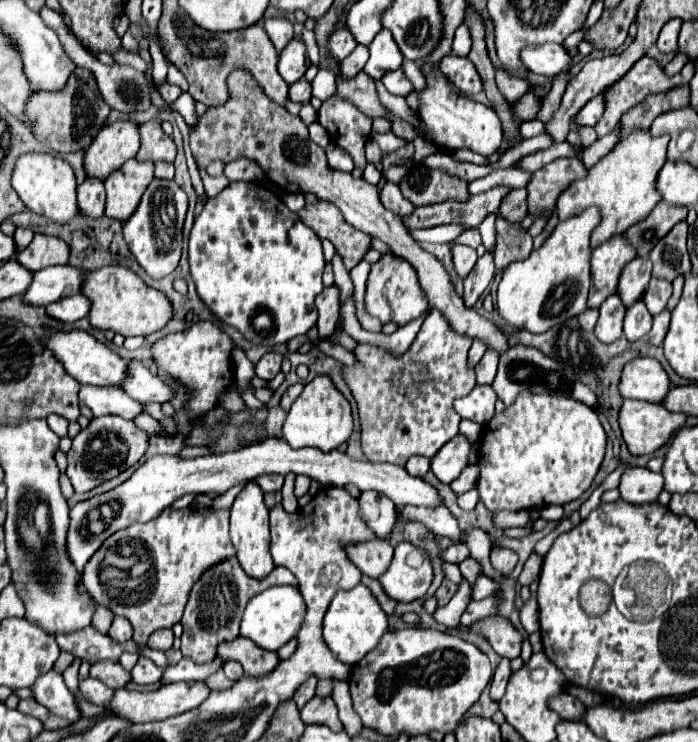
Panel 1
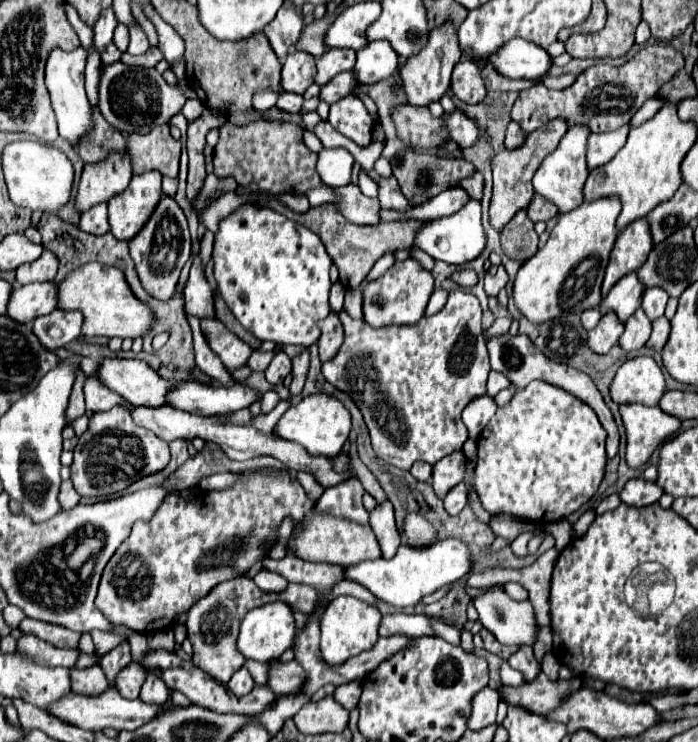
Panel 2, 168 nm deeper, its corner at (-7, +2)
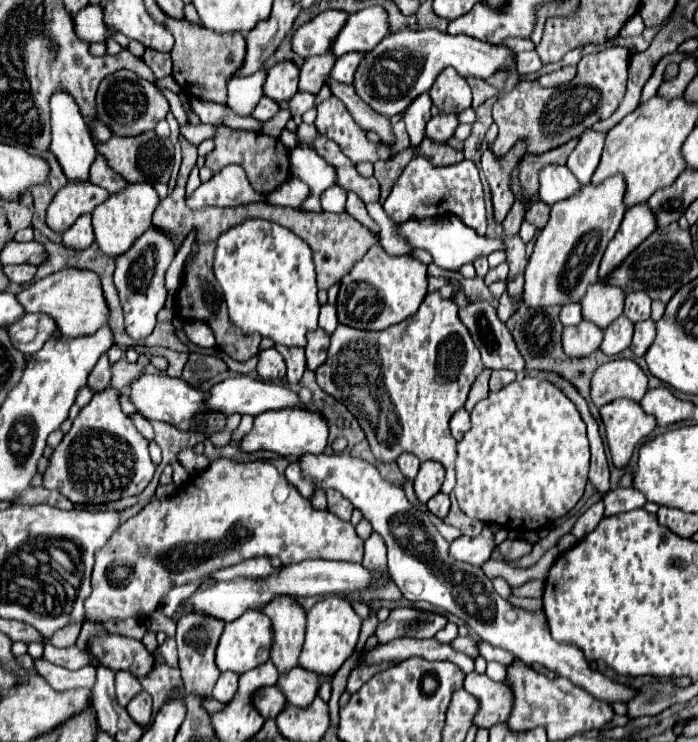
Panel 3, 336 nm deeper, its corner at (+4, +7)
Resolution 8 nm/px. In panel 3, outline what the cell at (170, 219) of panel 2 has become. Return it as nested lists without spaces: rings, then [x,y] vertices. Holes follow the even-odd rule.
[[[150,228],[136,240],[136,246],[130,248],[124,256],[116,258],[116,272],[114,272],[114,286],[118,290],[122,310],[124,310],[124,328],[132,340],[144,340],[150,336],[156,324],[156,312],[164,306],[168,298],[168,290],[164,288],[164,272],[174,260],[176,250],[172,248],[172,240],[164,236],[164,232],[156,232]]]

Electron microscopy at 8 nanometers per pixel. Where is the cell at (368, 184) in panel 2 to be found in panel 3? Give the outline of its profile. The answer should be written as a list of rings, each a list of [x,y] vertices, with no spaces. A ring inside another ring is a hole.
[[[352,191],[348,192],[348,198],[346,198],[346,212],[348,212],[354,220],[358,220],[364,228],[368,228],[370,234],[378,236],[378,232],[380,232],[378,224],[368,216],[365,204],[360,200],[358,195],[354,194]]]

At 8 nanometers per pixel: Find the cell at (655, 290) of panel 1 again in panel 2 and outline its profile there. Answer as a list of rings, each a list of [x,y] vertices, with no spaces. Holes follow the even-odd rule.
[[[649,287],[649,289],[645,289],[643,305],[641,307],[647,313],[647,317],[653,321],[653,319],[663,315],[667,299],[669,299],[669,295],[667,295],[665,289],[661,289],[661,287]]]

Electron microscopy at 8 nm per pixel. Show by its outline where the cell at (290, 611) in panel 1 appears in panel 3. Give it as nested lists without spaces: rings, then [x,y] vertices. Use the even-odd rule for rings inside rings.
[[[244,612],[244,616],[232,624],[224,626],[220,636],[220,644],[216,648],[216,666],[220,672],[236,672],[244,674],[270,658],[272,648],[272,626],[268,624],[268,616],[264,612]]]

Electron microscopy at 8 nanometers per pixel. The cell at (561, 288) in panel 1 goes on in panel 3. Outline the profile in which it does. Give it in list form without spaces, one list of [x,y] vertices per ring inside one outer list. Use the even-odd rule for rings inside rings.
[[[612,176],[602,184],[582,186],[574,196],[556,202],[550,222],[538,234],[534,254],[526,266],[524,302],[530,308],[580,302],[584,290],[598,282],[600,258],[624,218],[624,178]]]

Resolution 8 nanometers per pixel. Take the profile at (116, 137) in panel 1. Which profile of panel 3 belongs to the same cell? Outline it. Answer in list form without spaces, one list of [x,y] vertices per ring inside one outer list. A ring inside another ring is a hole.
[[[66,184],[50,202],[46,212],[46,224],[54,232],[68,230],[78,216],[90,214],[100,206],[110,194],[98,188],[96,184]]]

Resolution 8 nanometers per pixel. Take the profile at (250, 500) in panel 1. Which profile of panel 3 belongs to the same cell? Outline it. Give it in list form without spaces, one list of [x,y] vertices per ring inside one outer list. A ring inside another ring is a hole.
[[[280,598],[274,600],[274,604],[270,604],[268,608],[264,608],[264,614],[270,618],[274,630],[270,660],[282,676],[296,666],[296,660],[300,656],[300,648],[304,642],[306,610],[300,608],[296,600]]]

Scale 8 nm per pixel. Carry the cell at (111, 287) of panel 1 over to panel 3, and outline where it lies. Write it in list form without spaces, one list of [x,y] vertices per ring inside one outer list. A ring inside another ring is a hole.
[[[66,268],[64,272],[56,272],[30,284],[20,294],[16,294],[16,298],[26,314],[40,312],[50,316],[58,330],[68,338],[92,334],[108,322],[108,306],[102,296],[100,280],[94,272],[76,272],[76,268]]]

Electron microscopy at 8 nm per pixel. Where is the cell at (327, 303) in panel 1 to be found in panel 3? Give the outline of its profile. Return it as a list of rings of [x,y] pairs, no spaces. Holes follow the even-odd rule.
[[[316,330],[308,334],[308,344],[306,344],[306,364],[314,372],[320,364],[326,360],[326,352],[330,346],[330,336],[324,330]]]

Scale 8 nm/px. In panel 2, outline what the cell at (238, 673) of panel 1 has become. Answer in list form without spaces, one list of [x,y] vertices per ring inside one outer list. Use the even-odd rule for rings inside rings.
[[[245,667],[237,669],[227,683],[227,689],[231,689],[231,693],[235,693],[235,695],[247,695],[253,687],[255,687],[255,681]]]

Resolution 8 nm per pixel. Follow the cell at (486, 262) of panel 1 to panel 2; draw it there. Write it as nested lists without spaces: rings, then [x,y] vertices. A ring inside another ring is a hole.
[[[459,289],[451,291],[439,313],[433,317],[423,317],[419,323],[409,327],[387,325],[375,329],[351,319],[345,309],[341,309],[339,319],[345,329],[345,341],[335,357],[323,363],[323,375],[331,385],[355,399],[369,427],[373,451],[387,465],[407,471],[419,459],[437,463],[441,457],[461,449],[467,439],[467,427],[461,421],[461,411],[473,397],[485,395],[487,373],[491,371],[487,361],[487,345],[481,331],[479,299],[475,295],[459,295]],[[371,387],[379,391],[381,399],[371,399]]]

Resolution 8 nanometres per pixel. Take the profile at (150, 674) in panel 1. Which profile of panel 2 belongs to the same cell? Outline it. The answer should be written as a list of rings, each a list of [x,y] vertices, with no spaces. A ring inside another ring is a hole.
[[[149,671],[147,679],[145,679],[143,687],[141,687],[139,697],[143,701],[147,701],[147,703],[165,703],[169,699],[169,689],[167,689],[167,685],[163,683],[163,679],[157,673]]]

